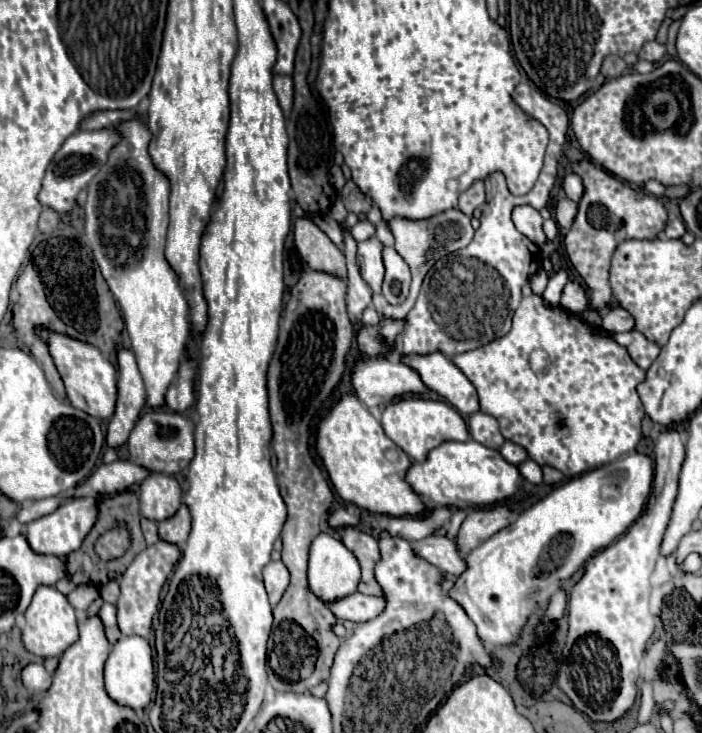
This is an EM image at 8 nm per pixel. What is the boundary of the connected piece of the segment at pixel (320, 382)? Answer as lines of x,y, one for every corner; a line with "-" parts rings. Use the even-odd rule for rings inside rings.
305,271
299,283
291,289
291,297
285,305
277,347
267,369
267,391
269,391
269,415
273,425
271,447
277,455
277,481
281,497
287,505
289,517
281,531
283,553
281,559
291,573
291,583
283,599
273,609
275,625
283,619
291,619
301,625
317,643
321,659
321,681
327,681
333,663
333,653
339,647
339,639
333,633
337,617
331,609
321,603
307,587
307,553
311,541
319,535
319,523
333,505
331,487
309,453
309,427
317,415
321,403
331,395
335,385
341,381
345,371
345,357
353,339
353,325
347,317
345,307
347,281
323,273

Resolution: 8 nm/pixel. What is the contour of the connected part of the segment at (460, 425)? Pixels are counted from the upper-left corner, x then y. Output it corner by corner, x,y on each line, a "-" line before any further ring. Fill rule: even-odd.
403,397
399,401
393,401
385,407
381,425
387,433
387,437
415,461
423,461
427,457
427,453
433,447
441,445
443,441
467,441
469,439
469,431
467,431
463,417
445,401
435,401
435,399

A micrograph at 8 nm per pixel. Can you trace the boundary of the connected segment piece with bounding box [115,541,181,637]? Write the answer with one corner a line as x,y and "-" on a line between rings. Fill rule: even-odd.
157,541
155,545
149,545
145,551
141,551
133,563
127,567
127,571
121,577
121,595
117,601
117,625
123,635
139,635
139,637
149,637
151,631
151,621
153,615
157,613
159,607
159,591
163,583
167,581
169,573
173,571
175,563
179,561
181,553
177,545

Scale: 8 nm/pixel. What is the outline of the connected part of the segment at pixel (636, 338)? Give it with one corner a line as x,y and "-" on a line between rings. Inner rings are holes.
627,331
627,333
611,333
611,337
621,343
623,347
627,347
629,355
633,357
633,361
641,367
641,369
649,369
651,363
657,359
661,347
653,341
649,341
643,333
639,331

